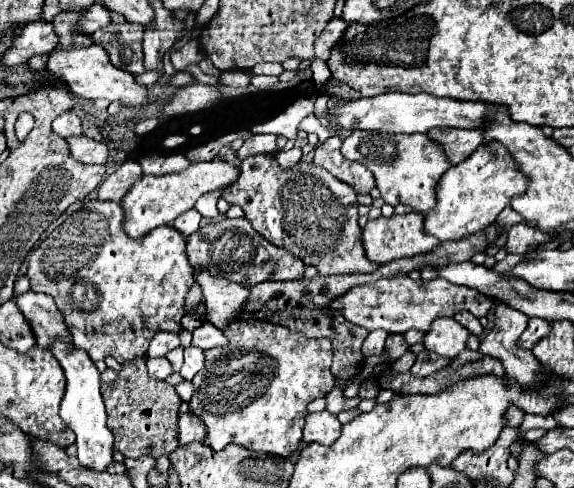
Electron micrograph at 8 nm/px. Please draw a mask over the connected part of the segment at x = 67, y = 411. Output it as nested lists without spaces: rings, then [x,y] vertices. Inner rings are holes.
[[[52,344],[50,352],[60,362],[66,374],[66,392],[64,400],[60,404],[60,418],[72,428],[76,434],[76,446],[78,446],[78,460],[82,466],[90,470],[104,472],[106,466],[112,462],[112,444],[114,436],[106,428],[106,412],[104,412],[104,400],[100,394],[100,372],[90,360],[88,352],[80,348],[68,348],[68,344]]]

